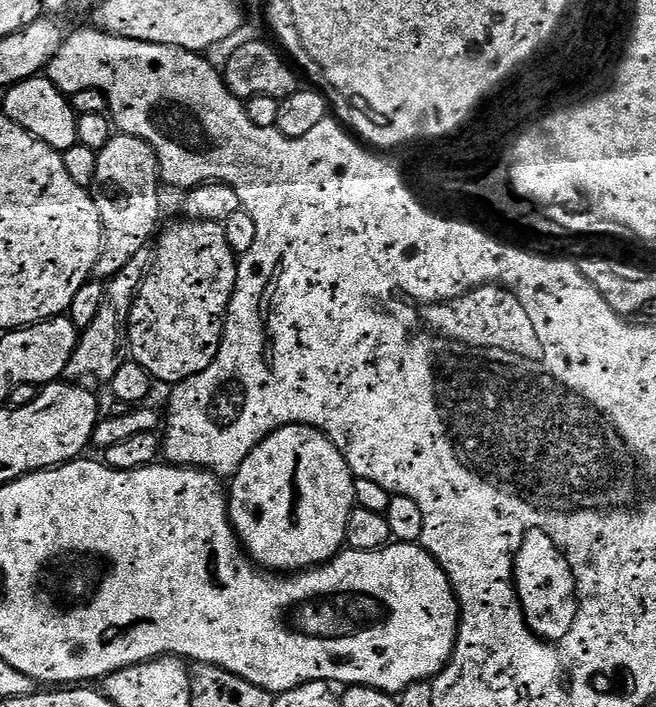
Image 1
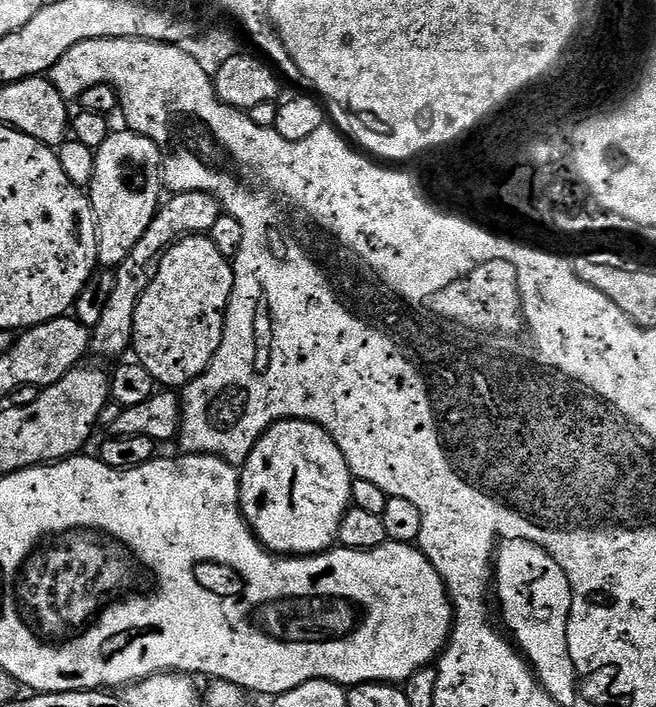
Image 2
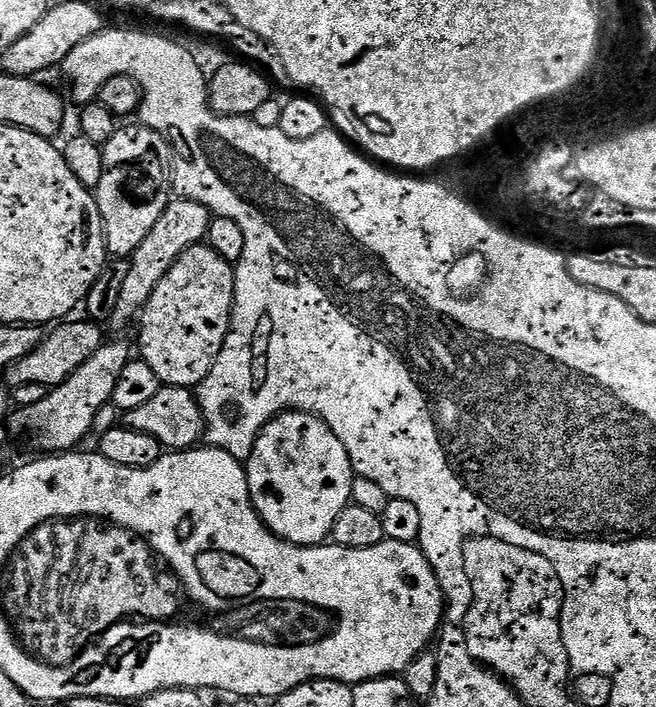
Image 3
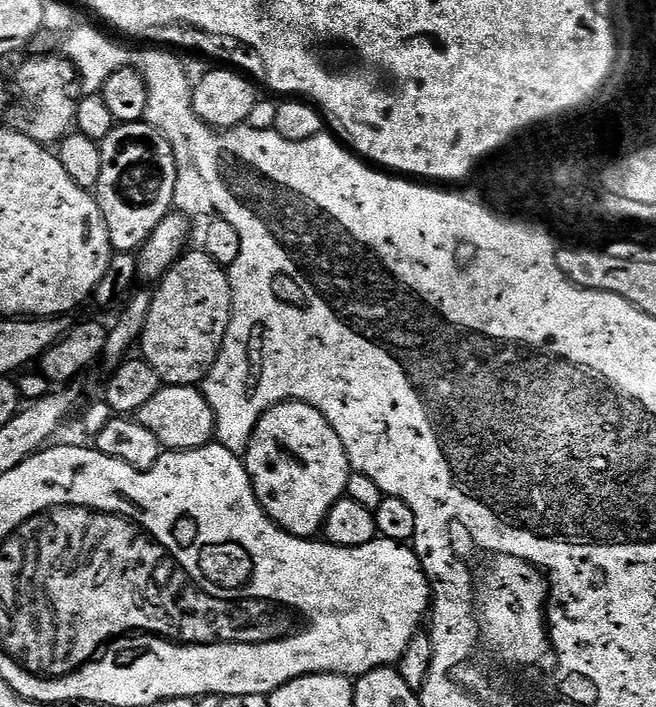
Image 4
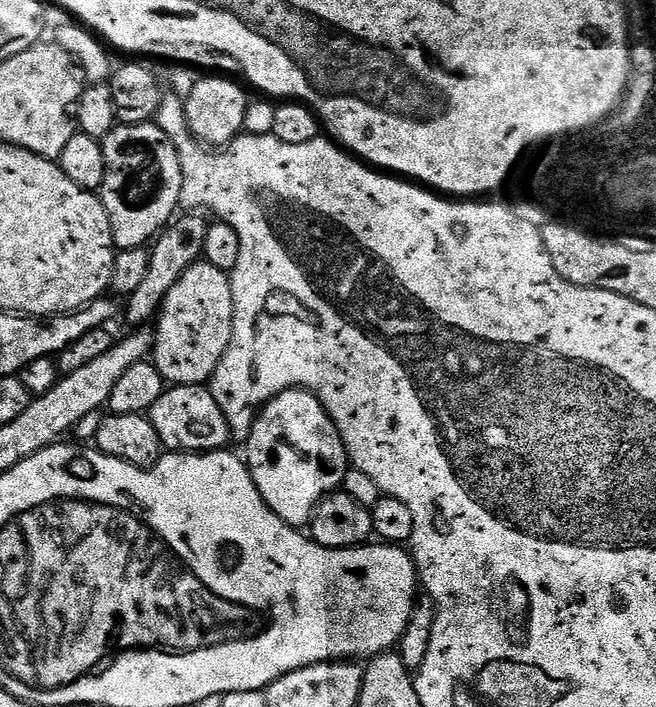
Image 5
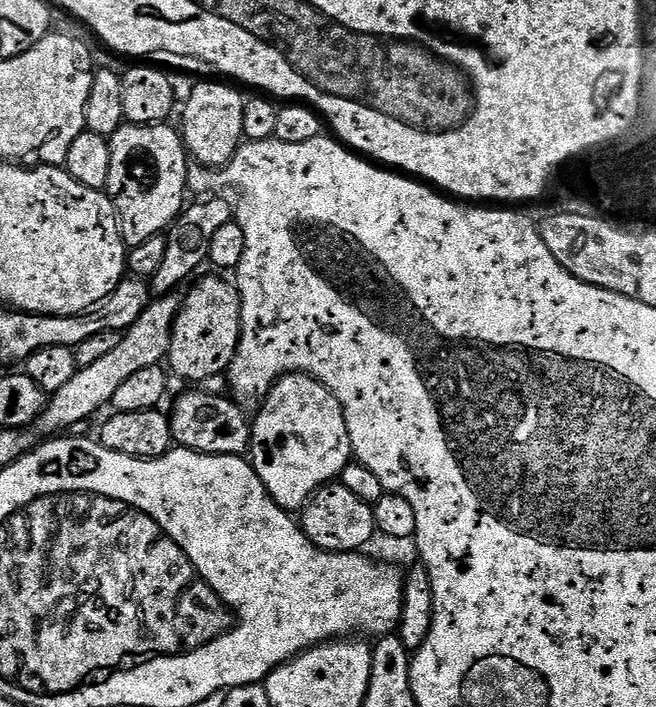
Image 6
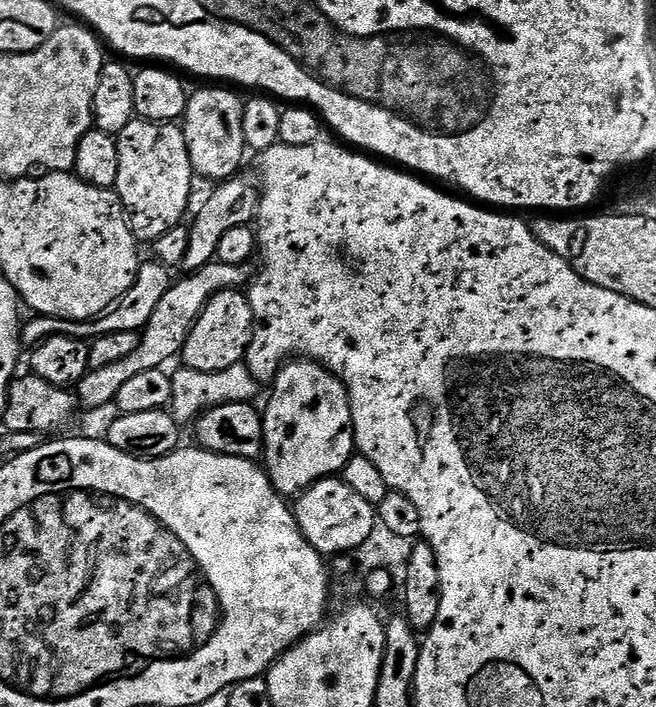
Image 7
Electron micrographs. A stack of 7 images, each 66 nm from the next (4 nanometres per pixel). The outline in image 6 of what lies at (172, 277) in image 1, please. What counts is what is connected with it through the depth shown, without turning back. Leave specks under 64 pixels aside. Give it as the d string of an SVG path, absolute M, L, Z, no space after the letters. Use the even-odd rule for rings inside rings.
M212 275L216 276L197 279L191 285L193 288L189 290L188 297L183 297L172 324L166 364L173 377L206 382L215 376L224 376L236 357L240 341L240 294L235 283L228 281L227 284L220 277L223 275Z

